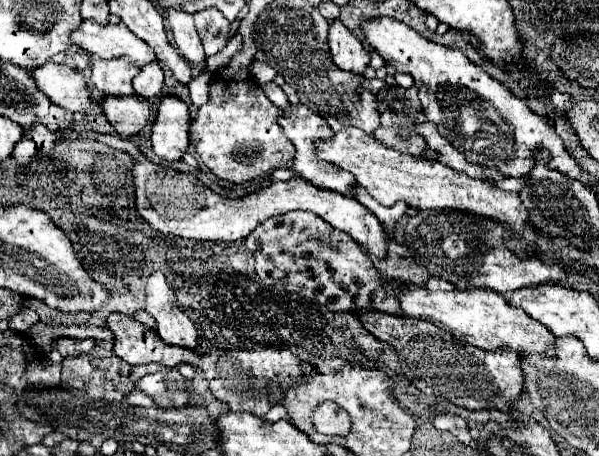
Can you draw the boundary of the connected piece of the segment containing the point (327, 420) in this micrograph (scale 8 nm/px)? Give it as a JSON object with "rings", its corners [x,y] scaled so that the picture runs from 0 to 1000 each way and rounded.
{"rings":[[[551,879],[538,884],[524,901],[521,928],[524,928],[528,945],[546,954],[558,954],[556,943],[574,954],[584,941],[584,914],[578,910],[578,901],[571,893],[564,893],[561,884],[551,884]]]}

